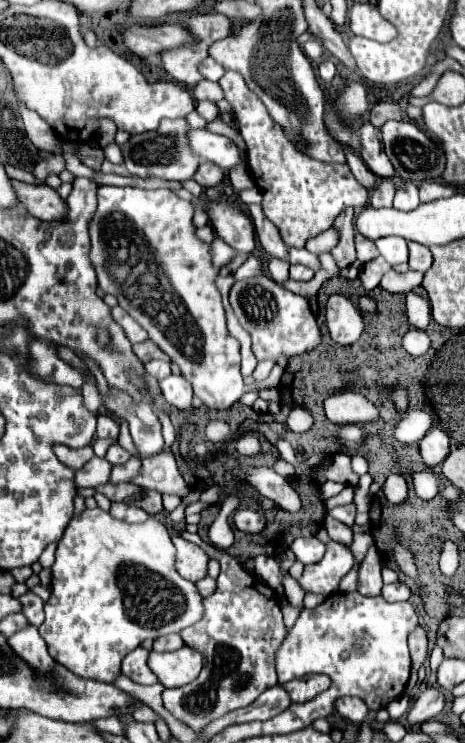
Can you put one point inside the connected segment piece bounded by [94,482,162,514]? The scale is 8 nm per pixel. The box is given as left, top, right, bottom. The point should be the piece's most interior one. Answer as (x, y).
(148, 500)

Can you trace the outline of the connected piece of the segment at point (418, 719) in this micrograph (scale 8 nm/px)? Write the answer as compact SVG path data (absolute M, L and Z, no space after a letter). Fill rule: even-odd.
M426 688L418 700L414 702L412 710L408 712L408 722L410 724L422 724L434 716L438 716L446 706L444 692L438 688Z

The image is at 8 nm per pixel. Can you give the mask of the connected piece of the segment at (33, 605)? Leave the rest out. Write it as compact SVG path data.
M26 592L18 600L22 604L22 614L28 618L28 622L32 626L40 626L44 622L44 602L34 592Z

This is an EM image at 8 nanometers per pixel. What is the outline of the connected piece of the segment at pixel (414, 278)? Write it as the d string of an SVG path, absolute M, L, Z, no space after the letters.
M388 270L384 276L382 276L382 282L380 286L388 292L410 292L414 288L418 288L422 284L422 272L396 272L396 270Z

